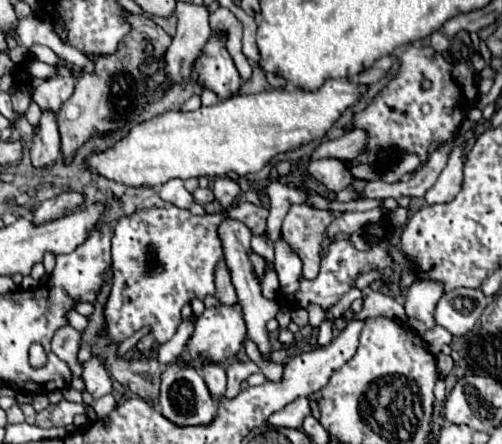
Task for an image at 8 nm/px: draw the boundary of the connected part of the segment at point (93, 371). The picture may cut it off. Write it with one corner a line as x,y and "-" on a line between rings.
97,358
83,364
83,380
85,380
85,390
91,392
93,398
99,398
111,392
109,372
105,370
103,362

